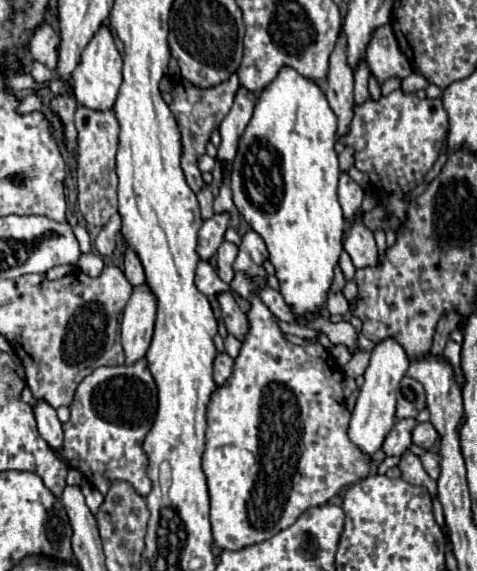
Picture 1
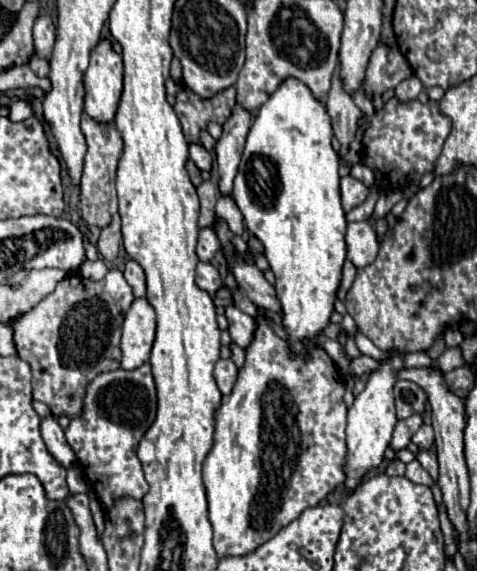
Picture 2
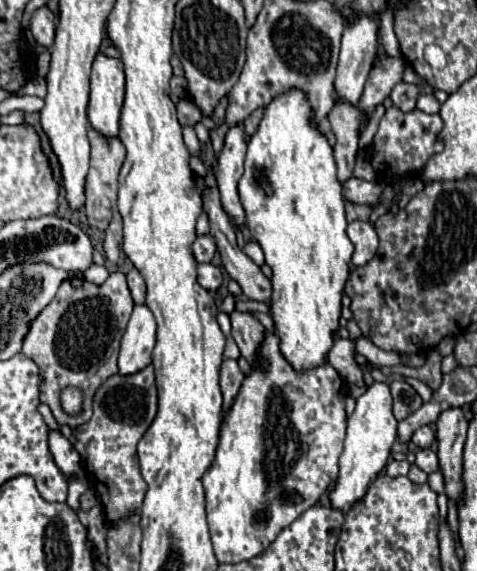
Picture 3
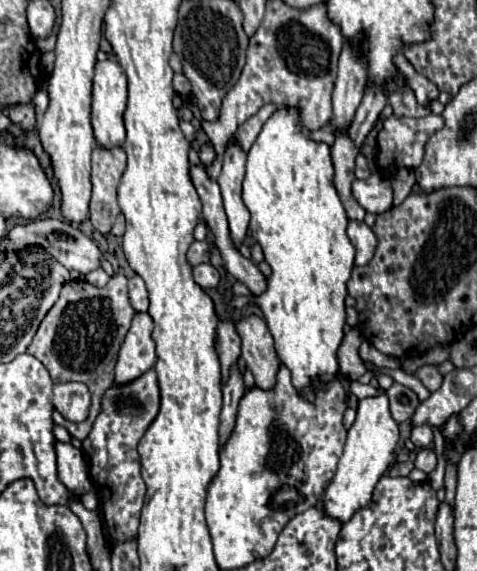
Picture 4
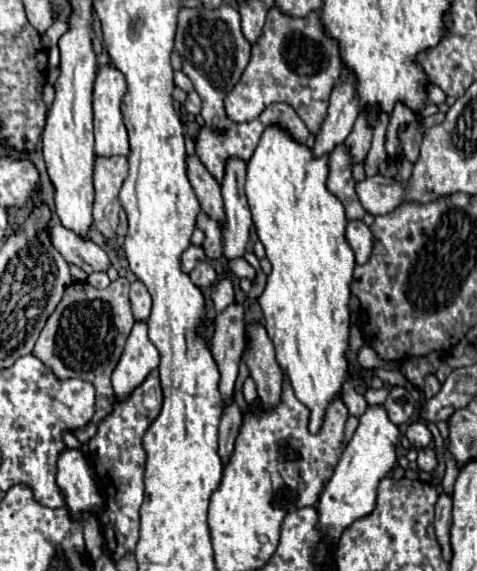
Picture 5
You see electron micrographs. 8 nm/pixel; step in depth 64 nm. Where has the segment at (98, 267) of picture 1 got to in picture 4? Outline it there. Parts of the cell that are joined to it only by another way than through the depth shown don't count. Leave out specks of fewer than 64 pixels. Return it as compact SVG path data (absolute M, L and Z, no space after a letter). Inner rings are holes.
M98 268L98 270L92 270L92 272L88 272L86 274L86 282L90 282L90 284L94 284L94 286L98 286L98 288L102 288L104 284L108 284L108 274L102 270L102 268Z

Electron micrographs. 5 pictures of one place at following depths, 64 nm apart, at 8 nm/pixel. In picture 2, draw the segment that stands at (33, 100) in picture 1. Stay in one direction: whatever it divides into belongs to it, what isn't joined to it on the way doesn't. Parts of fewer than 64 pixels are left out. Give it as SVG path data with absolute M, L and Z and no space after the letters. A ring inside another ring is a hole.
M18 100L18 102L12 104L12 110L10 110L10 120L12 122L26 120L28 116L32 116L32 106L26 100Z

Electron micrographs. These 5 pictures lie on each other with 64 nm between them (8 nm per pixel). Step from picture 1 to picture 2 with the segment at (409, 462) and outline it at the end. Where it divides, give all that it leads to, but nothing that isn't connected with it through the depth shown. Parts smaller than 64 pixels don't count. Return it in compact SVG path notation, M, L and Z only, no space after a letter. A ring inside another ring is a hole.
M416 460L406 466L406 478L412 480L414 484L426 484L426 486L432 486L434 484L434 480L430 478L430 474Z

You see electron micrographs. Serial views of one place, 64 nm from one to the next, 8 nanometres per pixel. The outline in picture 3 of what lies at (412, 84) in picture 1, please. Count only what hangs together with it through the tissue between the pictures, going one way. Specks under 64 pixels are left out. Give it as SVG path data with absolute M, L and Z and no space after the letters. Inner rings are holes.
M400 82L400 84L396 84L396 88L392 88L390 98L392 98L392 102L396 104L396 108L400 108L402 112L410 112L412 108L416 108L418 86L414 86L414 84L406 84L406 82Z

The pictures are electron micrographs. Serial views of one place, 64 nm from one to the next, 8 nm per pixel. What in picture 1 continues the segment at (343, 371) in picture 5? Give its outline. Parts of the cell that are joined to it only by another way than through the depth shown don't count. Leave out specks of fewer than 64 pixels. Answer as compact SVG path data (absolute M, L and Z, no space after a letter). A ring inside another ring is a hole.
M282 68L278 78L258 96L254 106L254 116L240 138L240 148L236 154L236 166L232 166L232 196L238 212L250 224L250 228L262 236L270 262L276 268L276 278L280 282L280 294L284 302L300 316L298 324L306 324L308 316L320 316L326 310L328 292L332 286L334 268L338 266L342 254L344 236L344 214L338 202L338 154L334 150L336 142L336 116L330 110L324 92L308 78L300 76L292 68Z

